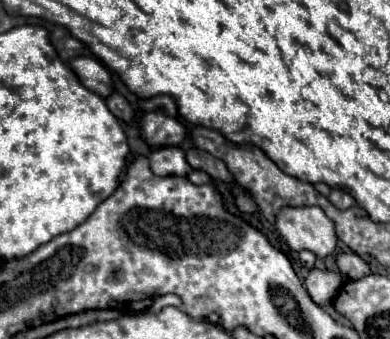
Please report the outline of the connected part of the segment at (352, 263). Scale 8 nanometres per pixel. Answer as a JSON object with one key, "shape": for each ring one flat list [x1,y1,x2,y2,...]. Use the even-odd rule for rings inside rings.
{"shape":[[339,252,337,254,337,266,345,278,353,278,353,280,371,272,369,266,355,252]]}

